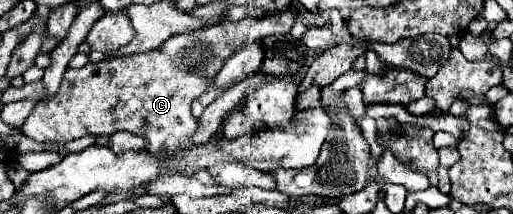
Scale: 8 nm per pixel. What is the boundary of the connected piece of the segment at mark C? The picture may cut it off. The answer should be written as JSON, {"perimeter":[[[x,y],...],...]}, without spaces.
{"perimeter":[[[161,50],[125,56],[125,58],[113,58],[103,60],[97,64],[87,64],[79,70],[65,70],[59,96],[55,100],[43,100],[35,106],[35,112],[25,120],[21,132],[37,142],[71,142],[77,138],[83,138],[87,134],[91,136],[111,136],[115,132],[131,132],[137,136],[143,136],[147,140],[147,152],[161,156],[161,154],[177,154],[185,148],[195,146],[191,142],[191,136],[197,130],[197,120],[191,116],[191,102],[199,98],[213,80],[195,76],[191,72],[181,72]]]}

